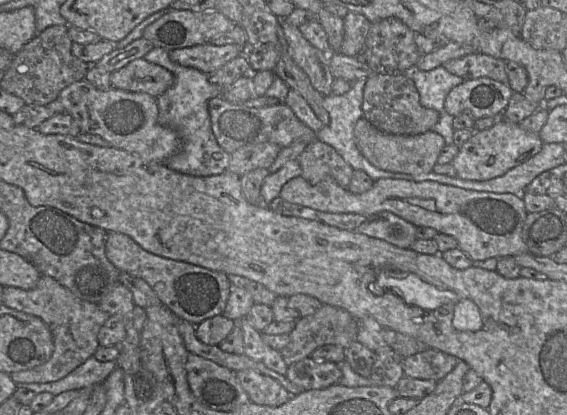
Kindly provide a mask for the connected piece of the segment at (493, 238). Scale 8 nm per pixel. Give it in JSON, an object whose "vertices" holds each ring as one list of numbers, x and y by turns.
{"vertices":[[300,175,285,183,279,196,289,203,331,213,355,213,369,217,382,211,392,212,416,227,431,227,438,233,454,237,458,248,472,261,529,252,522,238,528,212,520,194,481,192,436,181,391,178,378,179,368,191,354,194,332,178,324,178,311,185]]}

